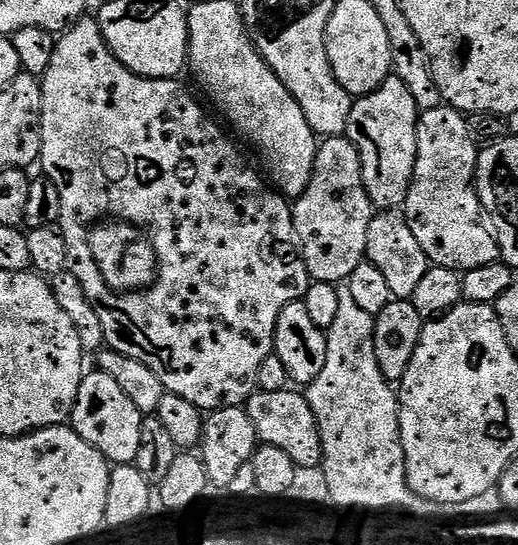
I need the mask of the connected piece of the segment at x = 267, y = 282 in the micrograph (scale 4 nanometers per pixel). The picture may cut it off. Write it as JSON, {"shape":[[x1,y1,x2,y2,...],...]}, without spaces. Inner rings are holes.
{"shape":[[82,18,72,25,68,30,60,33,55,48,55,54,51,60,51,66,45,71,44,76,40,77,41,93,43,94,43,106,41,107,41,158,39,168,44,175,49,177,51,182,55,182,55,186,59,186,59,196,63,198,63,214,61,215,61,223,59,225,61,233,67,238,67,252,69,258,68,271,75,274,75,278,79,278,79,282,83,286,89,301,96,306,99,320,103,322,103,330,105,331,106,345,112,351,119,352,129,358,135,358,139,362,143,362,143,366,147,366,157,375,159,380,163,382,166,393,178,396,179,398,187,398,187,402,191,402,202,413,208,414,219,410,220,408,240,408,248,401,254,392,258,391,259,381,261,379,261,367,267,358,274,355,275,345,277,342,277,323,279,316,283,314,283,310,289,304,295,304,306,299,305,295,309,292,309,284,311,285,311,277,309,268,305,265,304,255,299,251,299,241,297,238,297,230,293,222,293,210,290,201,277,191,276,187,267,183,266,177,256,172,249,165,247,157,241,153,241,148,209,117,209,112,184,88,180,83,180,79,172,80,152,80,146,76,135,74,131,70,127,70,127,66,123,66,123,62,119,62,119,58,115,58,115,54,107,46,107,42,103,38,101,28,98,26,96,19]]}

